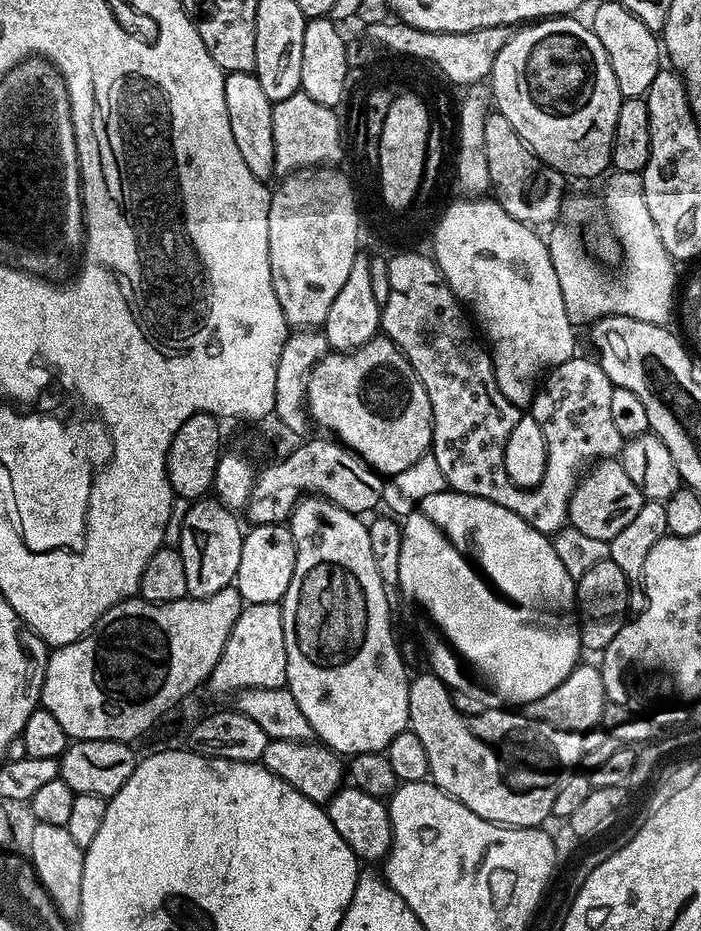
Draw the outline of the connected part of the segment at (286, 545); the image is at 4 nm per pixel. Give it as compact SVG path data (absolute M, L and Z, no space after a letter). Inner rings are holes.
M287 523L257 524L249 527L242 542L242 562L238 562L238 574L234 586L240 592L244 604L274 604L284 599L286 586L294 574L296 547Z

